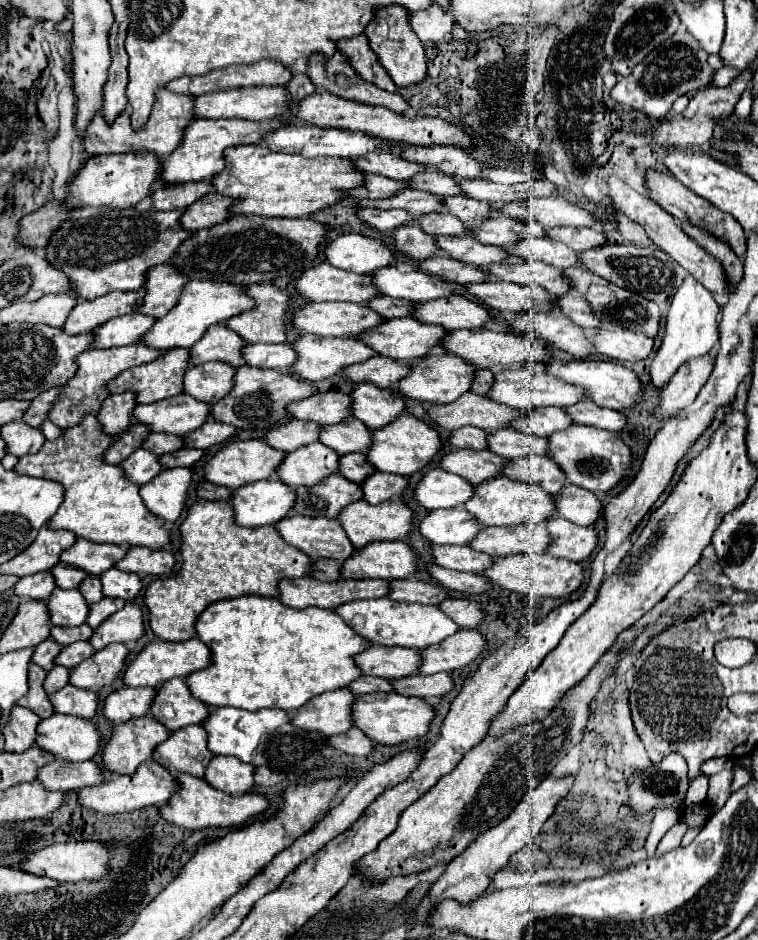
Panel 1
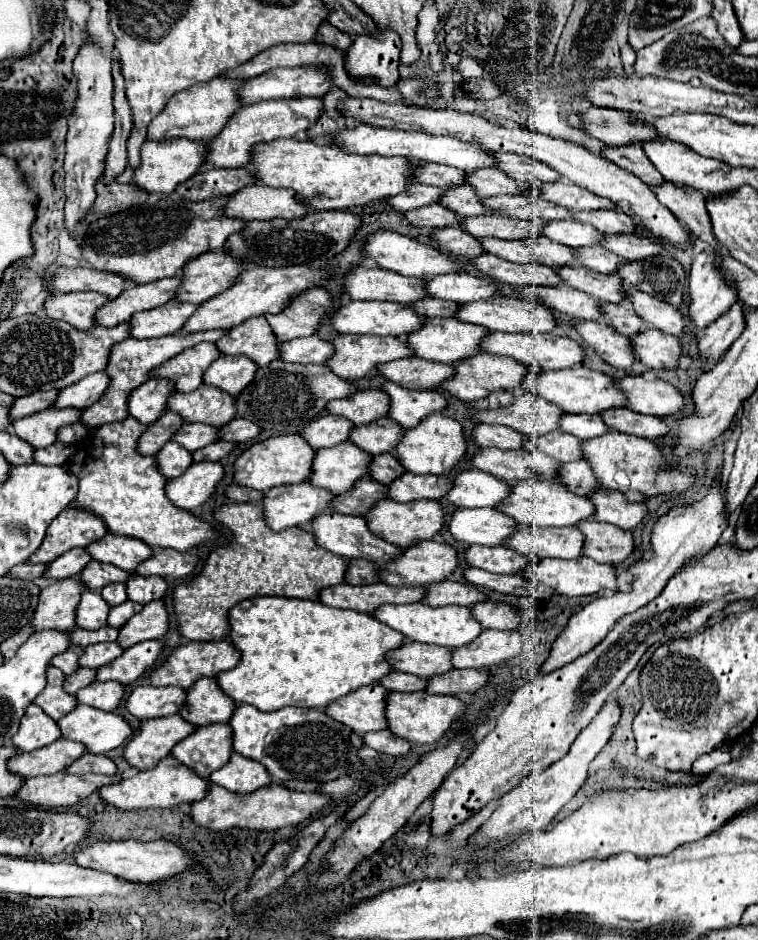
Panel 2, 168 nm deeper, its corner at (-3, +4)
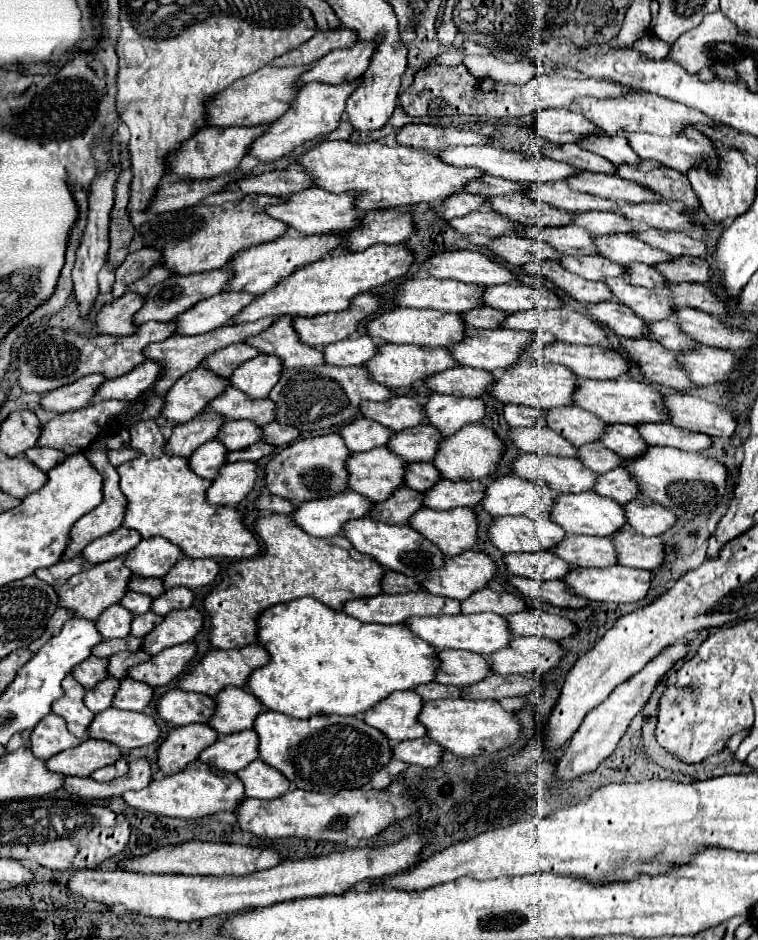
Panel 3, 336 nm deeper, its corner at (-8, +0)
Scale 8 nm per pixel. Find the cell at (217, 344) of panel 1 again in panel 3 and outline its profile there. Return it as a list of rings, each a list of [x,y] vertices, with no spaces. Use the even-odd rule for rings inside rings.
[[[280,317],[276,325],[260,333],[258,337],[250,337],[248,345],[256,347],[260,353],[276,355],[284,365],[292,367],[316,367],[326,365],[324,353],[310,345],[304,345],[292,327],[290,317]]]

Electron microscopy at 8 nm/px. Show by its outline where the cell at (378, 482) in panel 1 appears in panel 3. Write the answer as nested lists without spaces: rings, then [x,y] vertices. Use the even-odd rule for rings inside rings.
[[[438,481],[430,491],[426,491],[424,505],[432,509],[452,509],[452,507],[476,507],[484,499],[486,485],[482,481]]]

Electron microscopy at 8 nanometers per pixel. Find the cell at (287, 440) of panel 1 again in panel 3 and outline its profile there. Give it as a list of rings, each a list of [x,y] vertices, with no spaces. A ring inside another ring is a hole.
[[[358,417],[354,419],[350,425],[346,425],[340,435],[344,437],[346,441],[346,447],[354,453],[364,453],[364,451],[370,451],[370,449],[376,449],[376,447],[384,447],[390,437],[394,435],[392,429],[372,421],[372,419],[366,419],[366,417]]]

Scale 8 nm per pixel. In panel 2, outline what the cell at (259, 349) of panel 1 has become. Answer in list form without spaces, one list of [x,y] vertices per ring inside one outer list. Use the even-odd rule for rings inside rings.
[[[315,335],[279,345],[279,359],[287,363],[323,363],[333,355],[333,345]]]

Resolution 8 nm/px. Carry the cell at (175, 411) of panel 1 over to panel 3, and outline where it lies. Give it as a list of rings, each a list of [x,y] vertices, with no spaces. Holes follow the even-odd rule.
[[[228,387],[220,397],[216,397],[210,403],[210,409],[228,419],[250,419],[260,427],[276,419],[276,405],[272,405],[272,401],[252,399],[236,387]]]

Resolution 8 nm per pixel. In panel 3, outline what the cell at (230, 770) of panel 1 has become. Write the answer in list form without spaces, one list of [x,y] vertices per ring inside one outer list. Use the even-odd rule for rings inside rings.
[[[260,759],[252,761],[246,769],[238,771],[238,777],[244,781],[246,797],[276,799],[290,789],[290,781]]]

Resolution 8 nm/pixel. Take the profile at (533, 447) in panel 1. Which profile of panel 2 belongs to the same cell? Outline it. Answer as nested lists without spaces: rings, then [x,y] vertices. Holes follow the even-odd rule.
[[[563,431],[545,433],[539,437],[527,437],[527,441],[523,443],[523,449],[527,449],[527,451],[535,449],[535,451],[547,453],[549,457],[555,457],[555,461],[559,461],[559,463],[581,459],[579,439],[569,433],[563,433]]]

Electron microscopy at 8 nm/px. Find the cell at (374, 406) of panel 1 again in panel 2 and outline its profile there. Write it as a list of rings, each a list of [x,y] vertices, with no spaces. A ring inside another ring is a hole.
[[[385,381],[381,391],[391,395],[391,413],[387,413],[387,417],[399,421],[399,425],[405,429],[415,427],[423,417],[431,415],[433,411],[443,411],[447,405],[437,391],[413,391],[391,381]]]

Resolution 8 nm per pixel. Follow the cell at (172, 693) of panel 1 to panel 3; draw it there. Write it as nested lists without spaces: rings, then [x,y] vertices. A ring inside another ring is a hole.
[[[226,687],[214,699],[218,709],[208,725],[220,735],[252,729],[256,717],[264,711],[264,705],[250,691],[240,687]]]

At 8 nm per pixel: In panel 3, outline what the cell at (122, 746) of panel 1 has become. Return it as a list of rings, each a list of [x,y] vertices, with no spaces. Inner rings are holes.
[[[206,723],[174,727],[158,749],[158,765],[166,775],[174,775],[196,761],[198,755],[218,739],[218,733]]]

